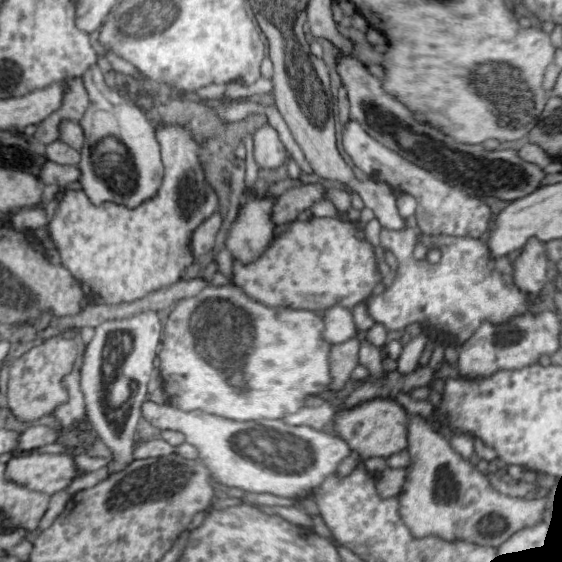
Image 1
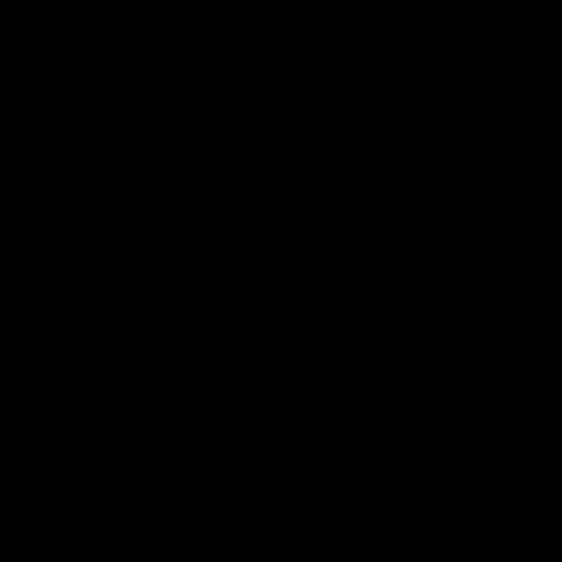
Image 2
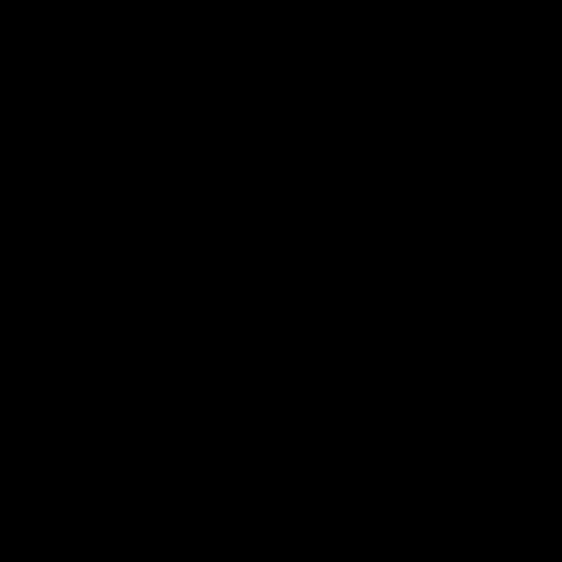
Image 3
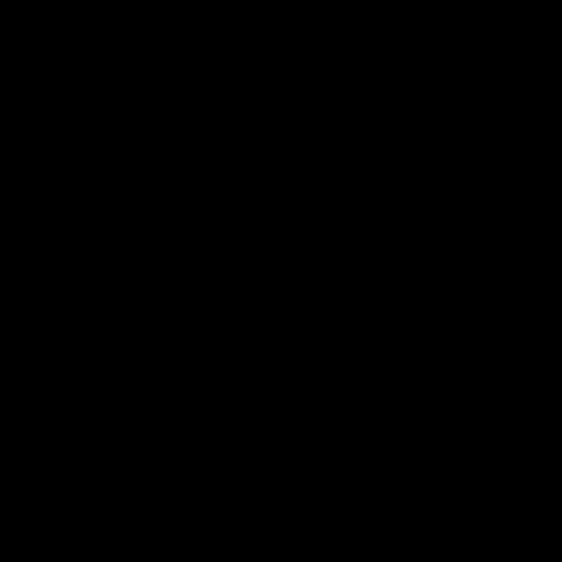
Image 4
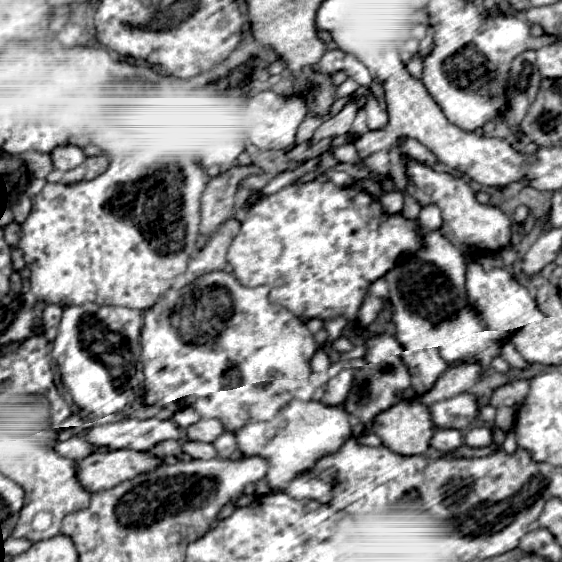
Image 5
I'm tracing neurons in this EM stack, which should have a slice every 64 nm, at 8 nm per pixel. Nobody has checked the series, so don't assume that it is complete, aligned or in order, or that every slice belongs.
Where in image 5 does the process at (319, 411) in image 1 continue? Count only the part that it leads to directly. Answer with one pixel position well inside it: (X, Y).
(337, 389)

